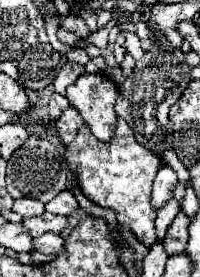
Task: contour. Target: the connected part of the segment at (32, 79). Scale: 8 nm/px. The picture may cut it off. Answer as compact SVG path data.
M38 43L38 45L30 47L18 61L18 77L20 77L18 81L26 89L42 91L54 81L60 61L62 61L62 55L58 51L54 51L54 47L50 43L46 43L46 45Z

